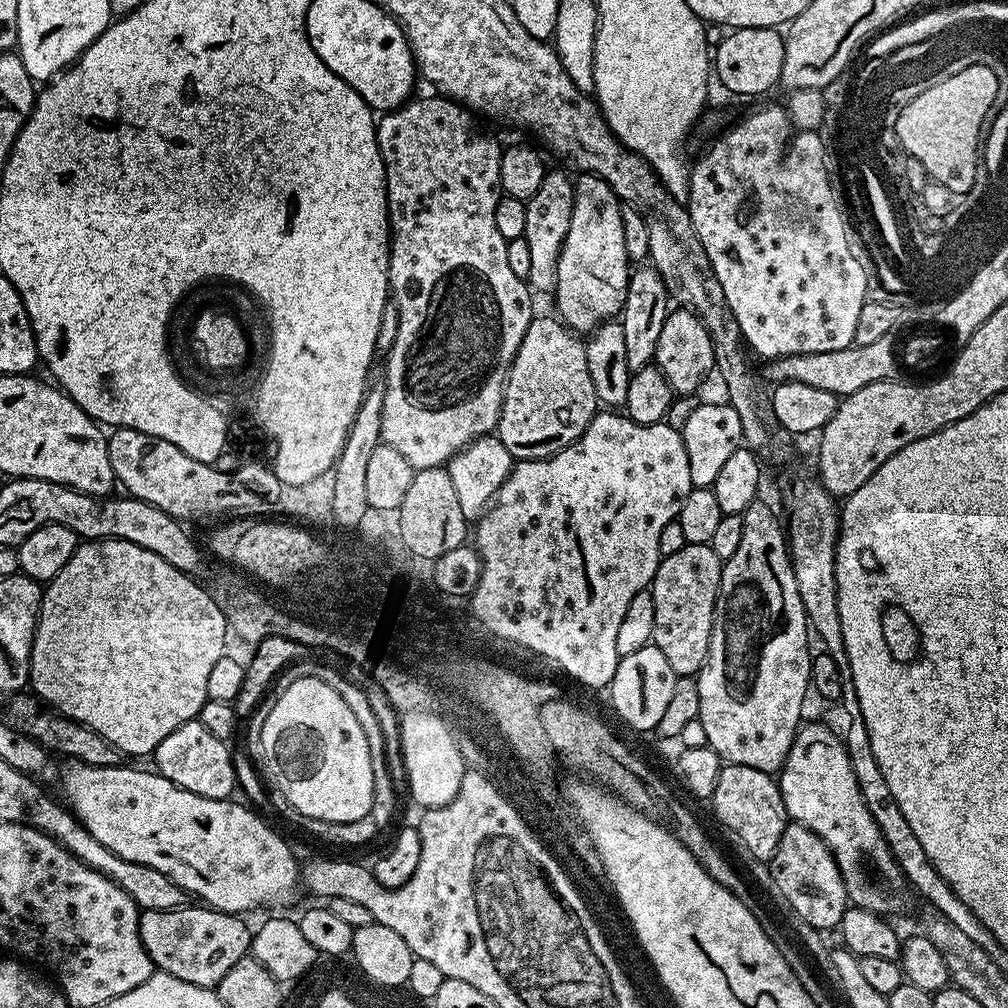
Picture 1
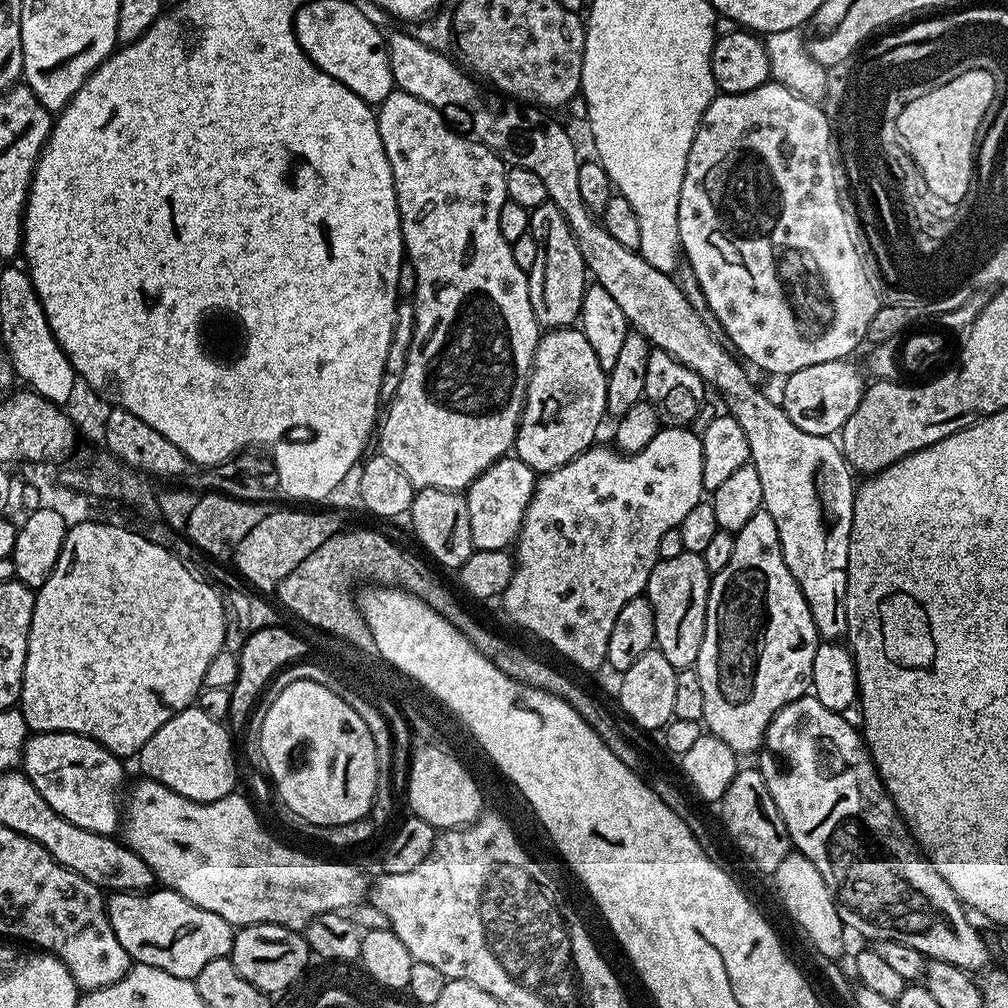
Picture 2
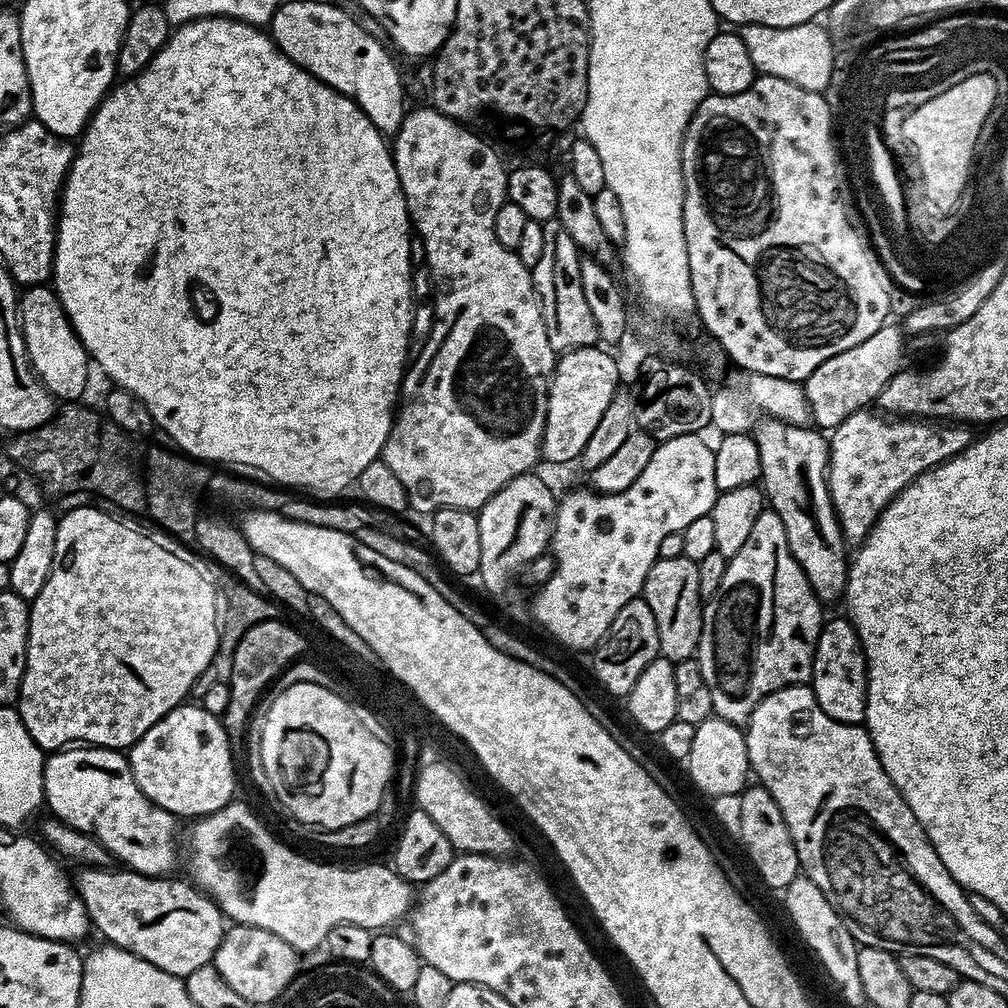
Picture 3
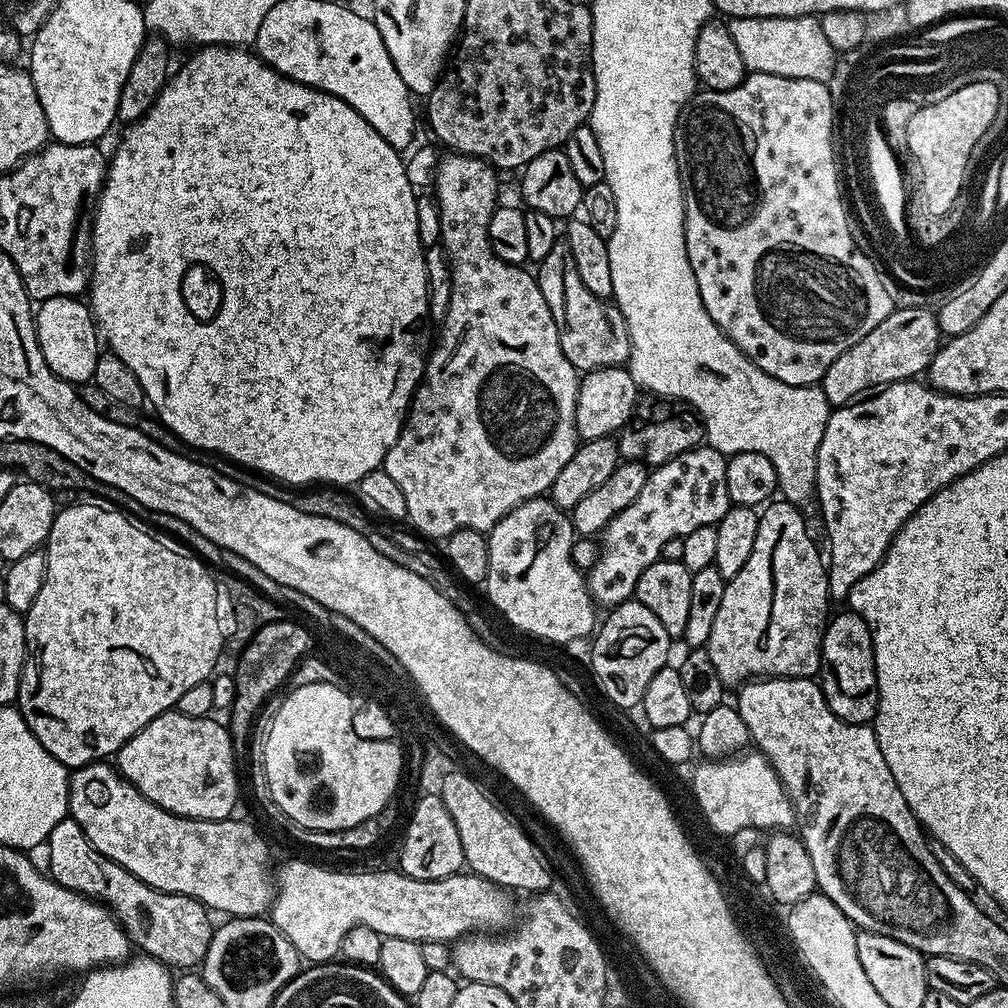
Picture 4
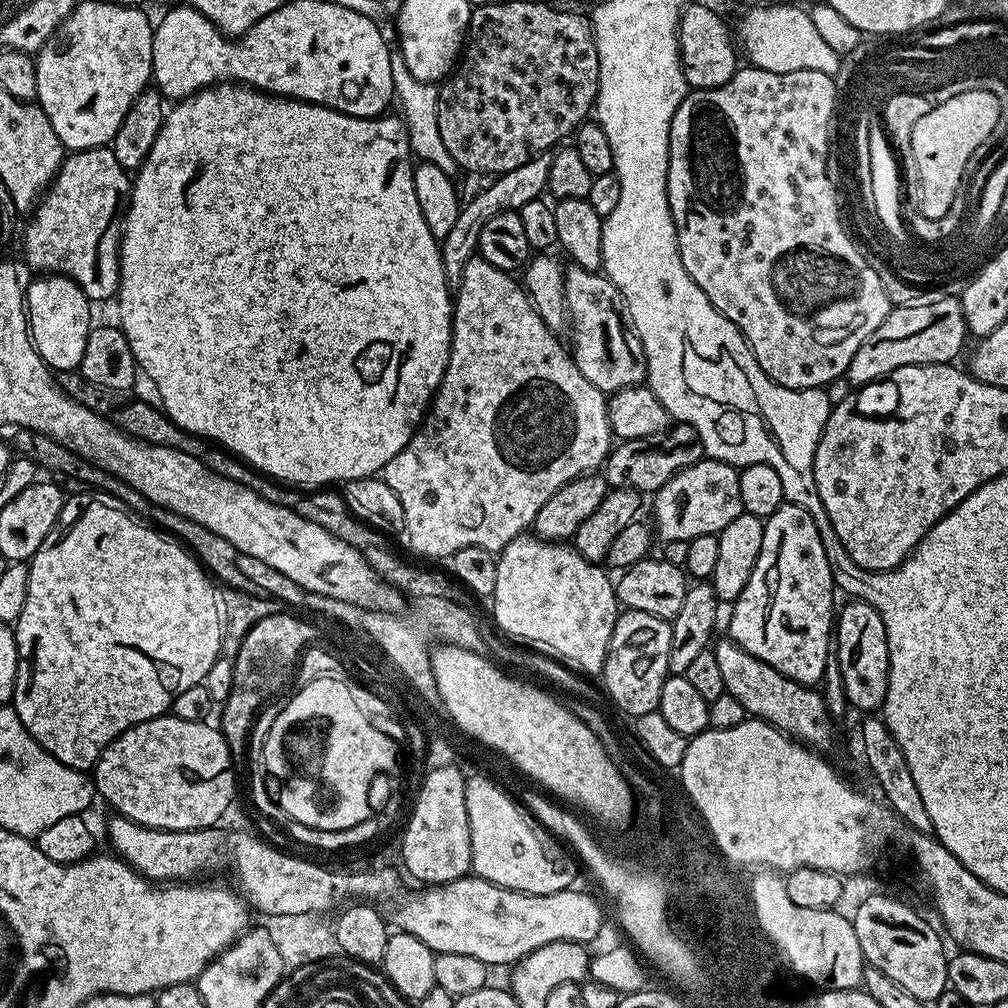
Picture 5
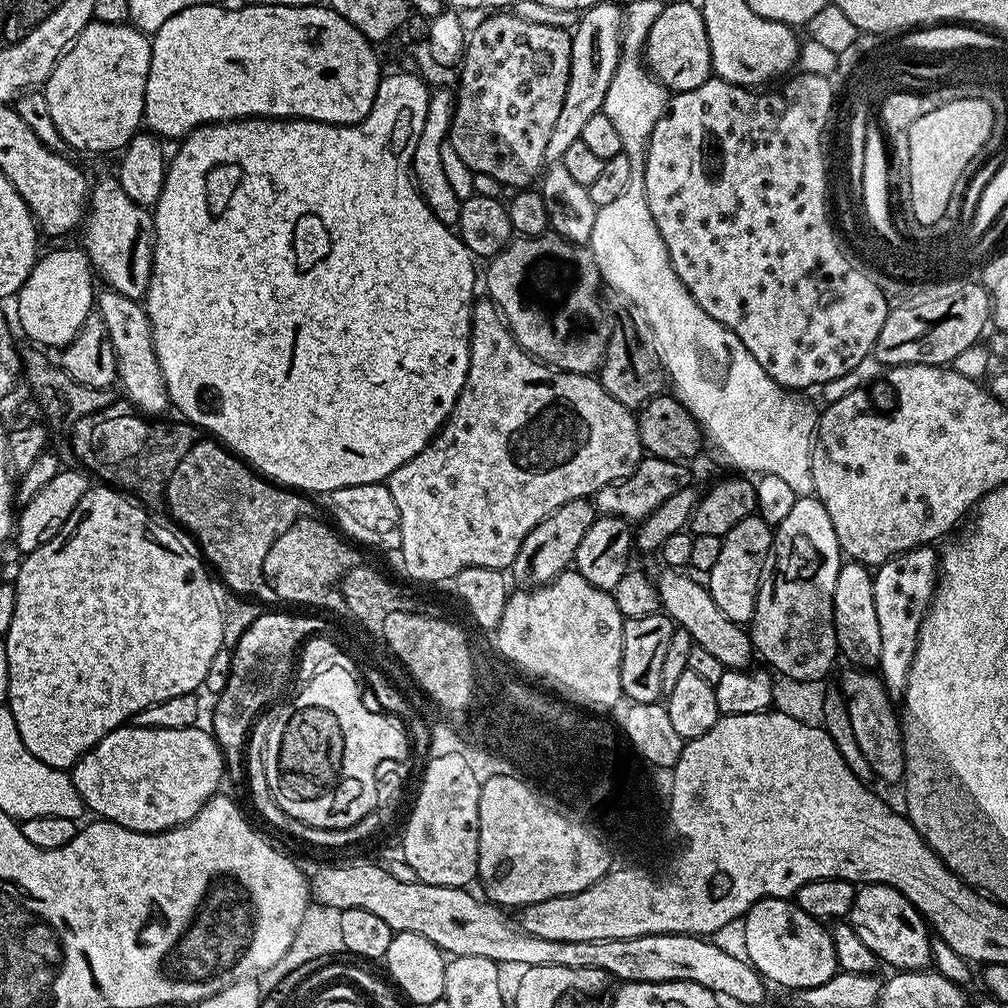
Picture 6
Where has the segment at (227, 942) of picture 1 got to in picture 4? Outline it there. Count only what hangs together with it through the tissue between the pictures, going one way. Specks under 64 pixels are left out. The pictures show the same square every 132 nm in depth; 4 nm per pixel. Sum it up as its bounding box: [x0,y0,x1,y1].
[46,818,213,970]

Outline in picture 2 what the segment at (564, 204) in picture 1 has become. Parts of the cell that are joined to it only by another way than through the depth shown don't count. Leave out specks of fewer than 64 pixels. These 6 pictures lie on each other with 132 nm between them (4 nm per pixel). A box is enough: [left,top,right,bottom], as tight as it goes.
[527,202,586,330]

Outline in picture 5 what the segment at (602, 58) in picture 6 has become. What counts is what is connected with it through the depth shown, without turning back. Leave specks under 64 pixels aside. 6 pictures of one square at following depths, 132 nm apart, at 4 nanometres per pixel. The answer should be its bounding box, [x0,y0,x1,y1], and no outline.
[439,151,553,289]

